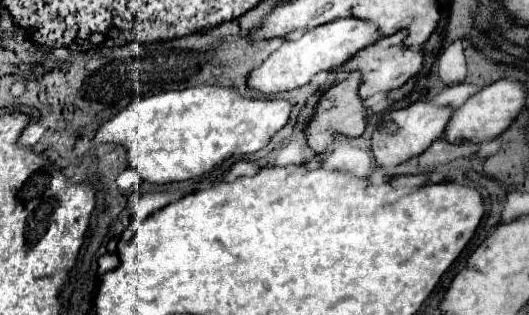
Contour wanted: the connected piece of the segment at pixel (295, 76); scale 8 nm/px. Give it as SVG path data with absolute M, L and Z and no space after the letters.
M346 17L346 19L338 19L332 23L314 27L302 33L294 41L284 41L260 67L250 71L246 77L248 89L264 95L292 91L296 87L306 85L318 71L328 71L342 65L358 49L374 43L376 39L378 39L378 27L370 21L358 21L354 17Z

